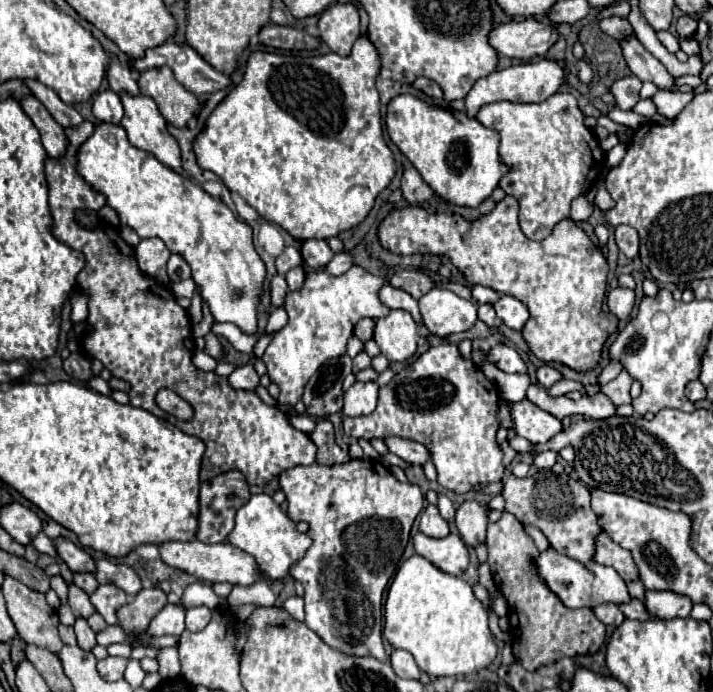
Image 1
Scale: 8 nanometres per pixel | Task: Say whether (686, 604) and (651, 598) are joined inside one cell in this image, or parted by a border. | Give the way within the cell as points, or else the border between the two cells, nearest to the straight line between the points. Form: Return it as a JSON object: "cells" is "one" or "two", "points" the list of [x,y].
{"cells":"one","points":[[686,603]]}

